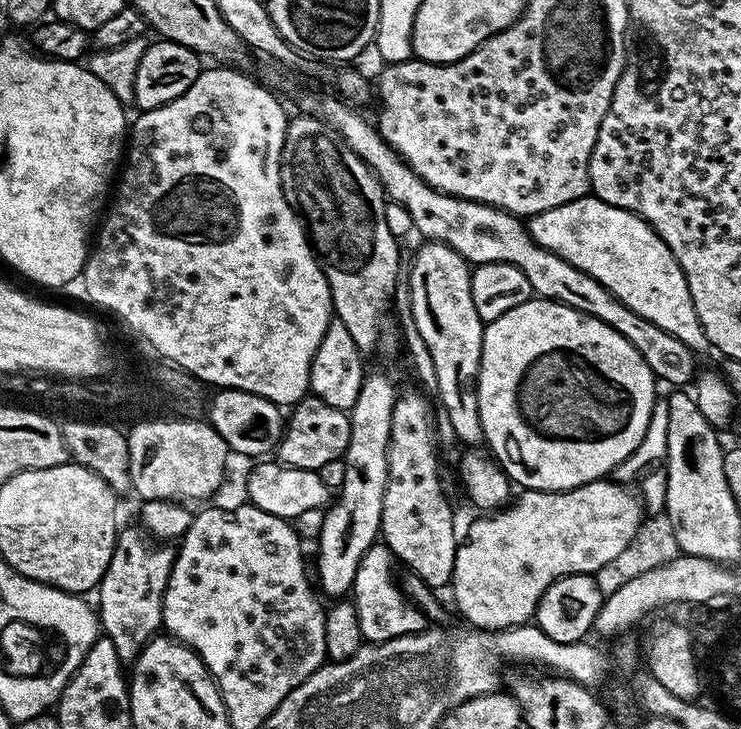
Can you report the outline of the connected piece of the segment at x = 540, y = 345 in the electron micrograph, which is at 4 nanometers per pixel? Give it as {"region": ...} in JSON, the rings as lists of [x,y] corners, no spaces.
{"region":[[[543,298],[527,300],[522,302],[522,306],[514,306],[514,310],[506,310],[506,314],[502,314],[502,318],[487,321],[484,325],[480,381],[476,383],[478,410],[484,439],[487,447],[492,447],[491,455],[508,475],[509,481],[515,482],[517,485],[520,483],[521,489],[538,492],[565,492],[615,473],[620,463],[644,440],[652,408],[658,399],[656,386],[658,386],[658,380],[653,375],[650,366],[643,360],[640,351],[624,335],[611,328],[606,321],[587,316],[576,308],[560,304],[557,300]]]}

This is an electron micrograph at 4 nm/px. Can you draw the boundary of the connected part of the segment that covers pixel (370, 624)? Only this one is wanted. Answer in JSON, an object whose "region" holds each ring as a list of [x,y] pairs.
{"region":[[[373,546],[366,550],[358,566],[350,596],[358,610],[358,622],[362,626],[365,641],[393,640],[399,636],[411,636],[426,628],[426,617],[407,596],[403,587],[392,577],[392,552],[388,548]]]}

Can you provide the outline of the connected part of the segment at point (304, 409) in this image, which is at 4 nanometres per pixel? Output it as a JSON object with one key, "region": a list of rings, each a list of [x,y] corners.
{"region":[[[309,394],[299,400],[291,412],[286,420],[284,437],[280,440],[279,463],[314,472],[326,466],[326,462],[334,462],[343,457],[350,442],[350,416],[345,409],[326,406],[326,402]]]}

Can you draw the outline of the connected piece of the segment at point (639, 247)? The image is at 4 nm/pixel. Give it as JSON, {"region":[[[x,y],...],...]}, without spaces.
{"region":[[[589,194],[531,217],[530,231],[538,246],[549,248],[570,266],[588,272],[643,320],[649,320],[696,354],[709,347],[682,266],[678,266],[670,246],[635,212],[610,206]]]}

